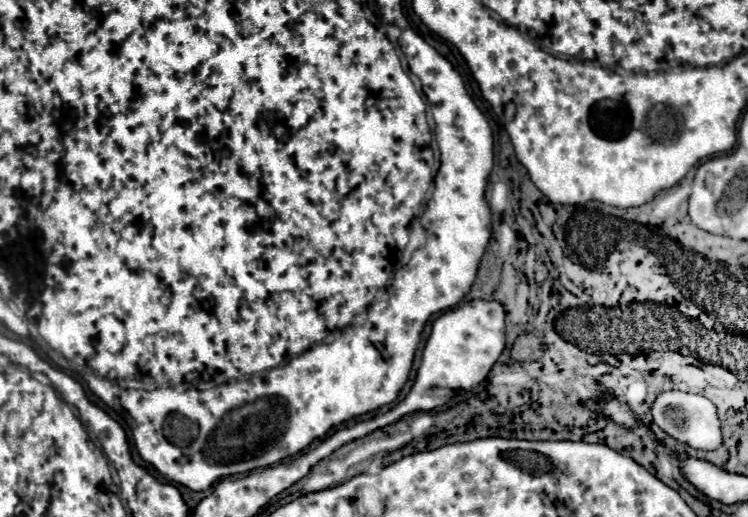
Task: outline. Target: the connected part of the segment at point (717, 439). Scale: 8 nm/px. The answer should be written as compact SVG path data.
M666 391L666 393L658 395L658 399L654 401L652 415L654 415L654 423L664 433L668 433L676 441L686 443L698 451L716 451L724 443L722 421L718 417L716 405L702 395L692 395L692 393L682 393L682 391Z

